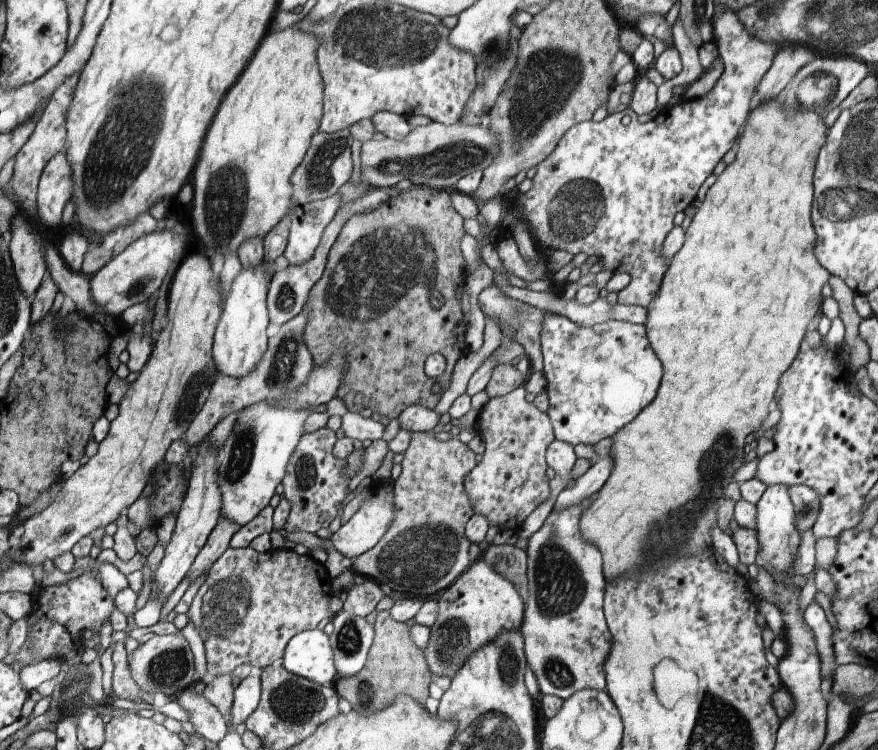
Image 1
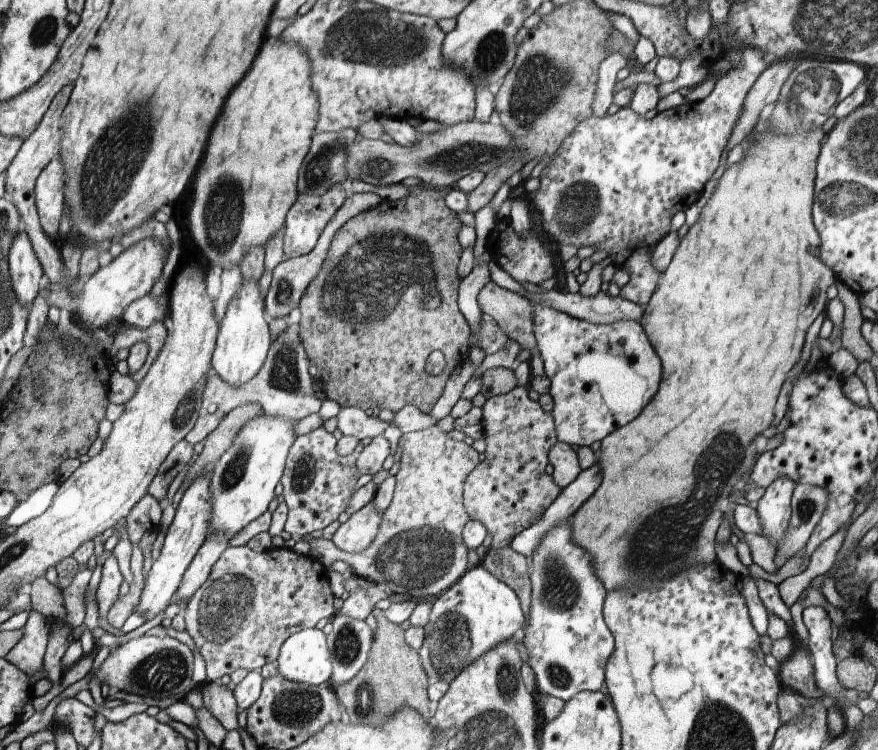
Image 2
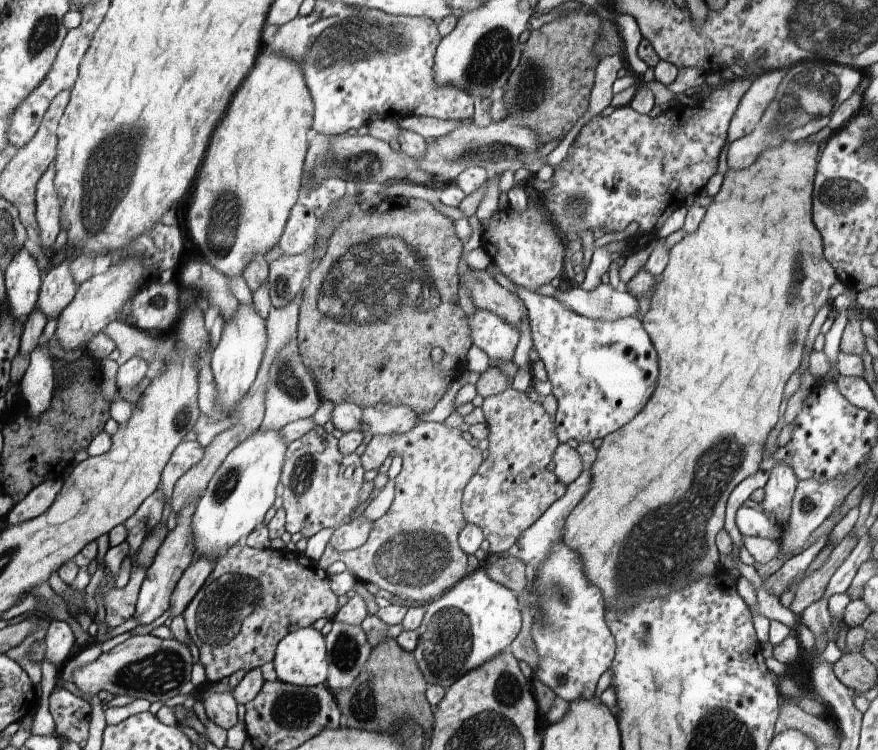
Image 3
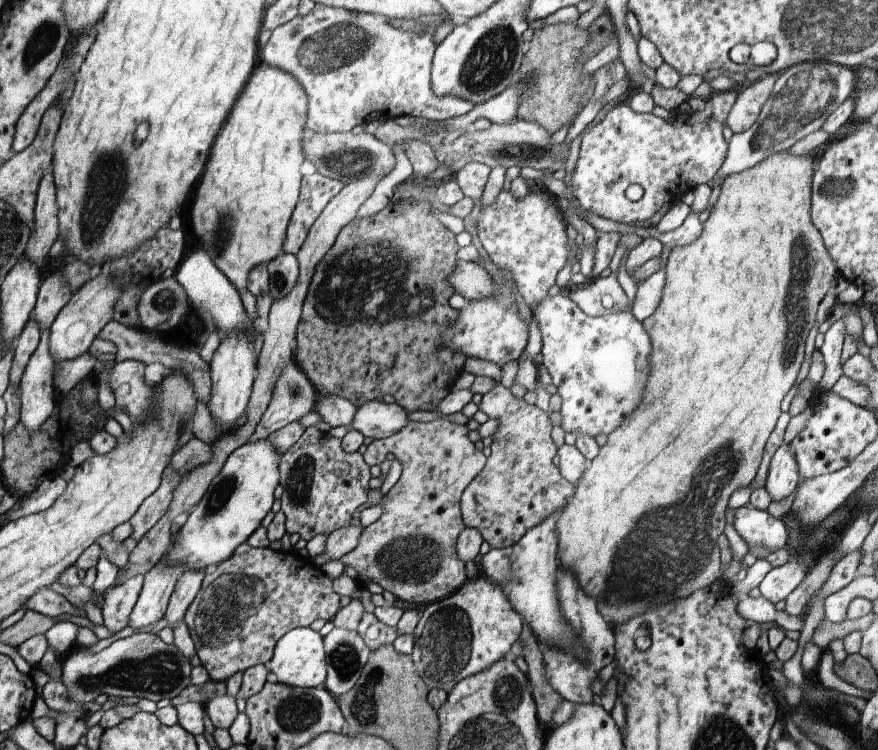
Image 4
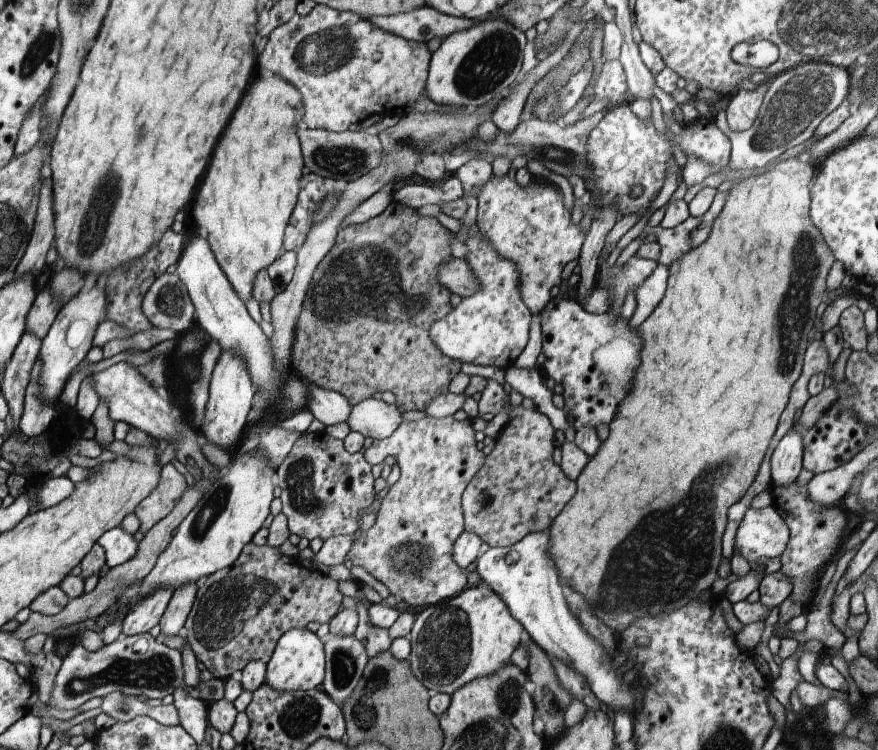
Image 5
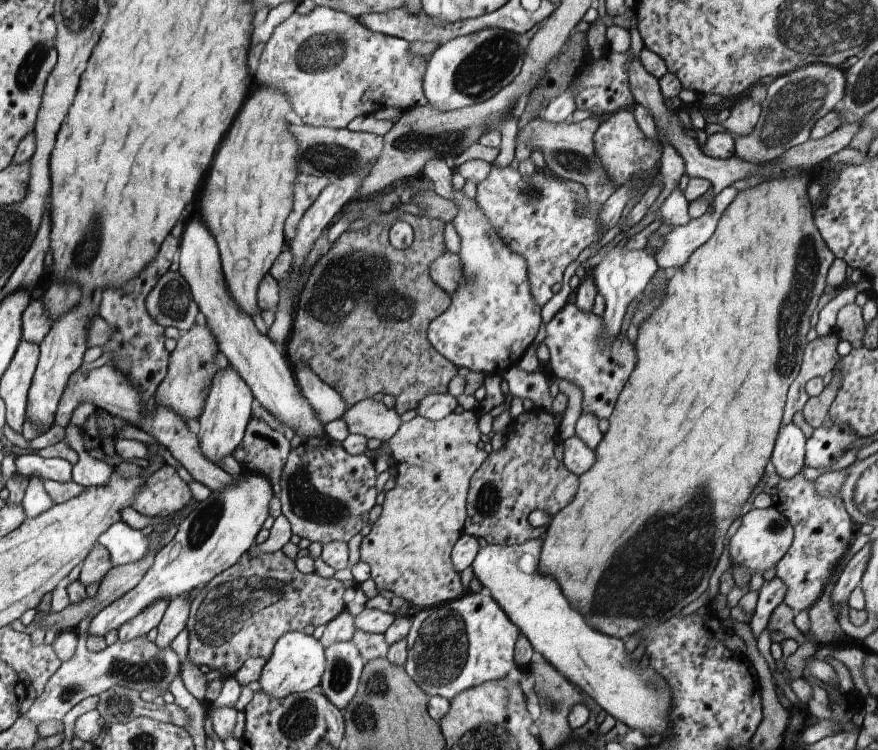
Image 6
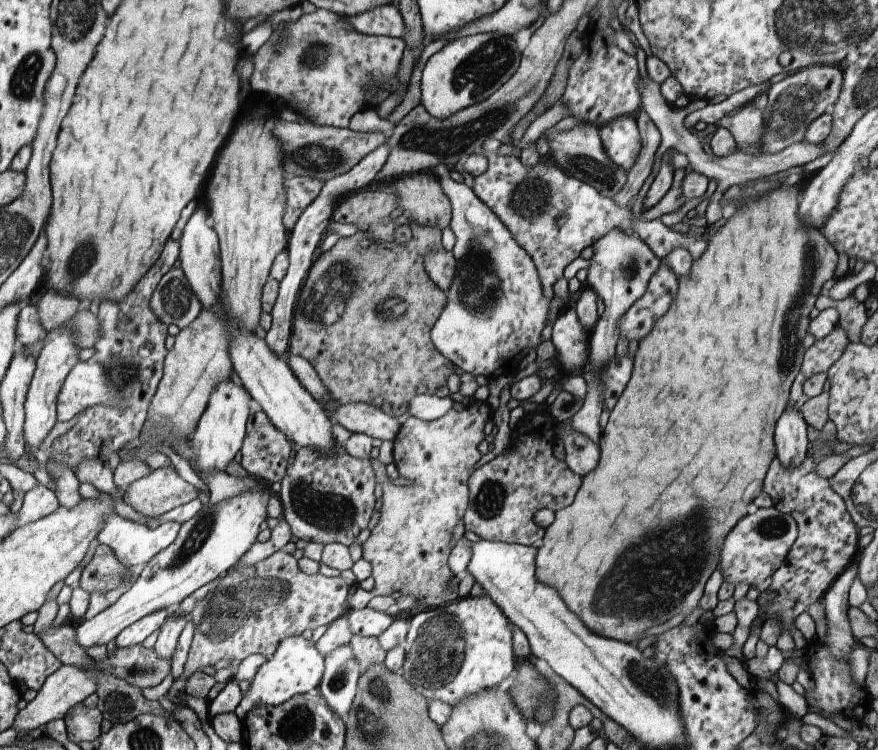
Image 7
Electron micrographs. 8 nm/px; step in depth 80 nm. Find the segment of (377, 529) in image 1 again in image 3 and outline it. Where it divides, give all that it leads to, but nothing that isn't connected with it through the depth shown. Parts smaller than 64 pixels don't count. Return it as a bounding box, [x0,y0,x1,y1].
[329,509,373,551]

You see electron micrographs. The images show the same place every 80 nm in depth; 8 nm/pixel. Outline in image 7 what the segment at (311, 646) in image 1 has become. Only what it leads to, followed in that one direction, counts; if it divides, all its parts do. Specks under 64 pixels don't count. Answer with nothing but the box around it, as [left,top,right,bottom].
[235,635,325,722]

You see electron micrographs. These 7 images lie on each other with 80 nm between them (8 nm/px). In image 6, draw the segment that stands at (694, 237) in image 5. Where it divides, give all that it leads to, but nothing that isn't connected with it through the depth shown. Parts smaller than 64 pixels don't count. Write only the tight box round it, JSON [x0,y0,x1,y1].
[654,185,739,273]

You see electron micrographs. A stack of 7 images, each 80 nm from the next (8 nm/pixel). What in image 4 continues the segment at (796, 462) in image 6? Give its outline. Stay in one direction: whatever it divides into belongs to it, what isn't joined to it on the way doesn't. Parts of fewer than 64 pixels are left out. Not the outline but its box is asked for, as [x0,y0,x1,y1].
[764,441,801,502]

